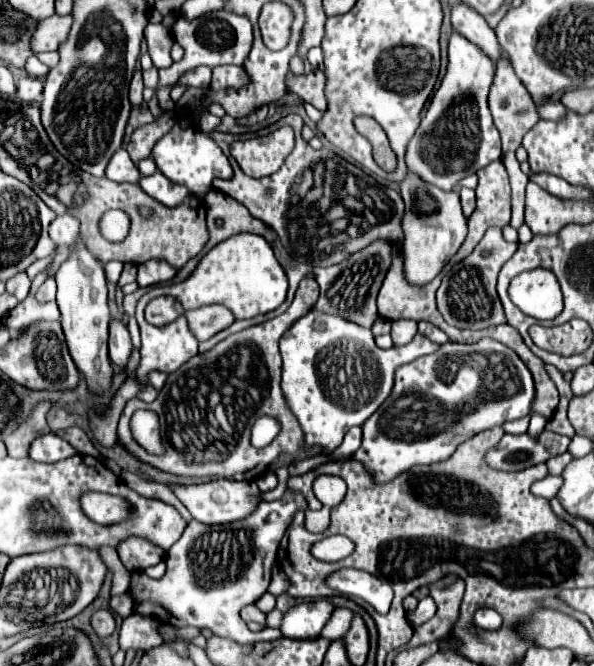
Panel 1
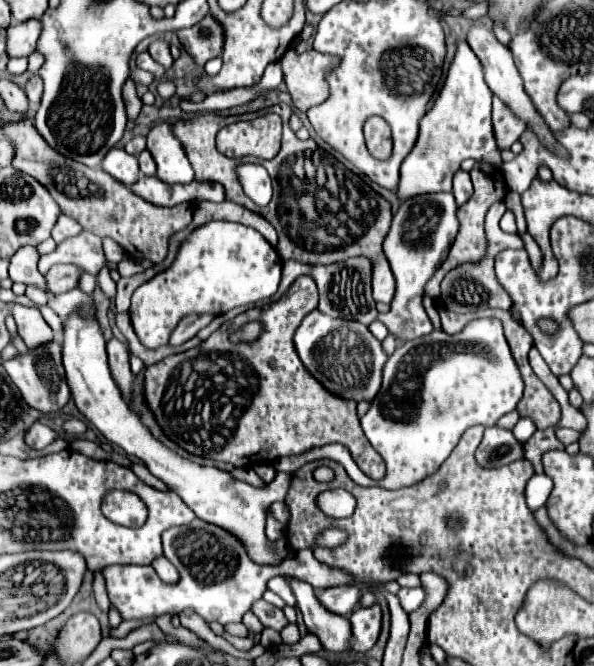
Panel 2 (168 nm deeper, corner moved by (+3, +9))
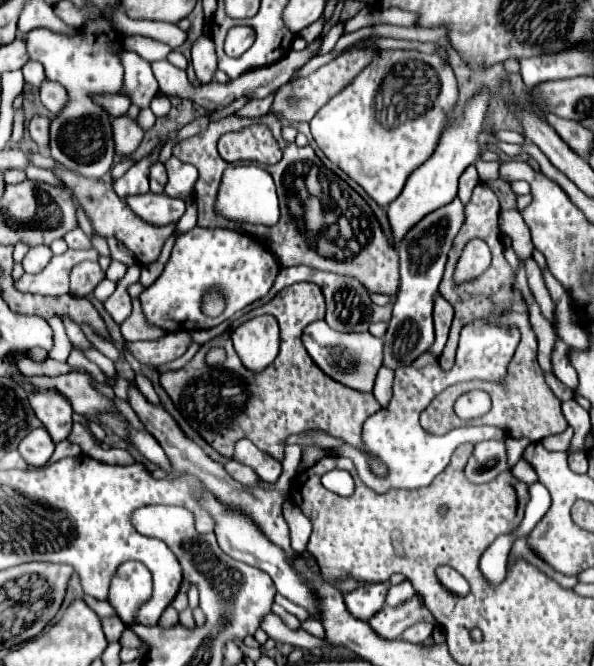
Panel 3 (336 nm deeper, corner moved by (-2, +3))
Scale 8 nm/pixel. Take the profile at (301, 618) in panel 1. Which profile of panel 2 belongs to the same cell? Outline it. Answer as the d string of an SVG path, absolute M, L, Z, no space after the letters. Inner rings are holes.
M336 586L324 592L318 592L318 598L330 612L336 612L348 618L360 604L362 590L358 586Z

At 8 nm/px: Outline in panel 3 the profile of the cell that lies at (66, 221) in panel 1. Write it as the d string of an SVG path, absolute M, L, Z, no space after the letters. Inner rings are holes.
M79 226L75 230L71 230L71 232L67 232L63 240L67 242L69 248L83 248L83 250L91 248L91 238Z

